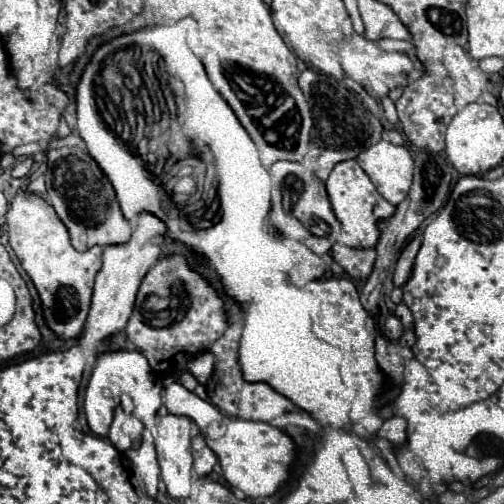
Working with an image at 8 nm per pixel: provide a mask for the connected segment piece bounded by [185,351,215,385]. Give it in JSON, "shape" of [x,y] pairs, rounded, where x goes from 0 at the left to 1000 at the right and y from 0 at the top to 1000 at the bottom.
{"shape":[[[419,696],[399,700],[399,704],[391,704],[367,732],[371,732],[375,740],[383,740],[383,744],[395,752],[399,764],[407,764],[411,752],[419,748],[423,732],[427,732],[427,704],[423,704]]]}

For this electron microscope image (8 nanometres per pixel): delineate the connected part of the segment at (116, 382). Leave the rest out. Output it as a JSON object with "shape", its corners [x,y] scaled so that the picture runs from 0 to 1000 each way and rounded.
{"shape":[[[224,696],[224,700],[204,700],[192,712],[192,724],[181,740],[181,752],[169,772],[169,788],[165,788],[169,827],[173,827],[173,839],[188,863],[212,867],[216,843],[224,835],[224,812],[236,804],[244,780],[256,784],[268,804],[264,823],[276,835],[284,835],[292,847],[300,843],[300,851],[304,851],[304,843],[312,835],[312,815],[323,804],[319,768],[304,756],[296,720],[276,696]]]}

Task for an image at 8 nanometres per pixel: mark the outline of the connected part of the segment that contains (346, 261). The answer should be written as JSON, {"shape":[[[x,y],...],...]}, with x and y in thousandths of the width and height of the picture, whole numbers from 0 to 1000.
{"shape":[[[665,482],[661,494],[661,514],[681,526],[688,534],[688,542],[696,550],[732,550],[748,514],[748,498],[740,490],[720,490],[720,494],[704,494],[704,490],[688,490],[677,482]]]}

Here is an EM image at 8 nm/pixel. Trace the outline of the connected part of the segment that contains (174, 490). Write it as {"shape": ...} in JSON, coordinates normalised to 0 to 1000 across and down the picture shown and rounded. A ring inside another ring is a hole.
{"shape":[[[323,823],[304,855],[319,950],[339,986],[375,986],[379,978],[379,835],[359,823]]]}

